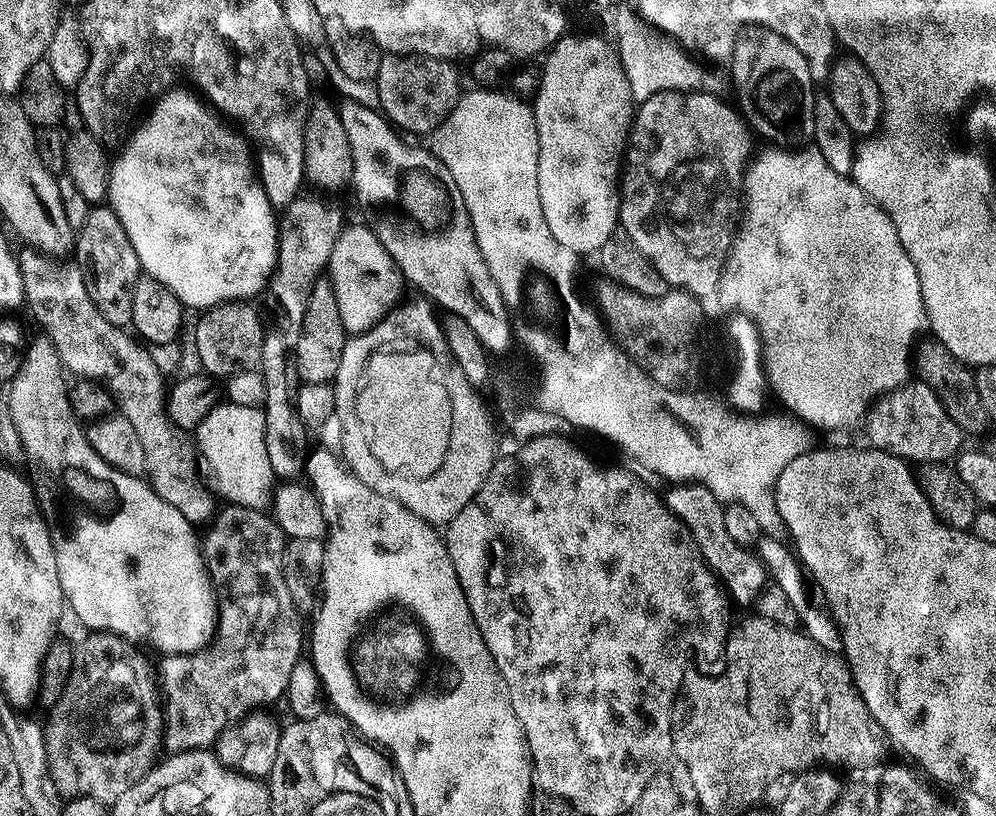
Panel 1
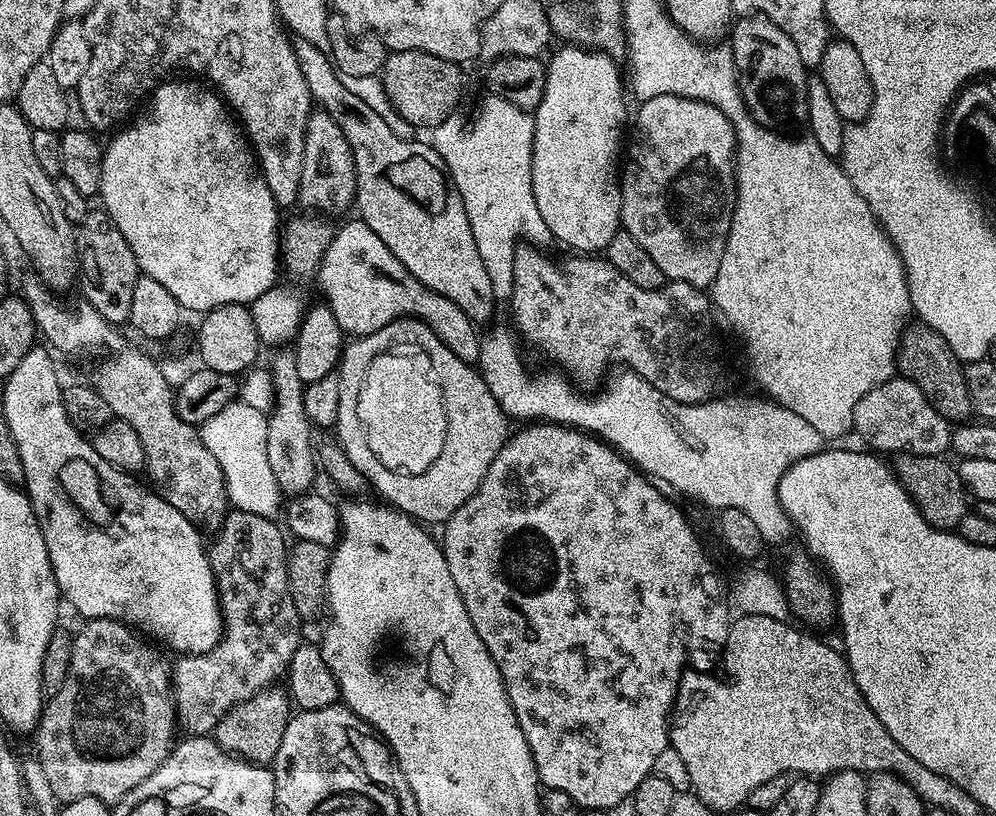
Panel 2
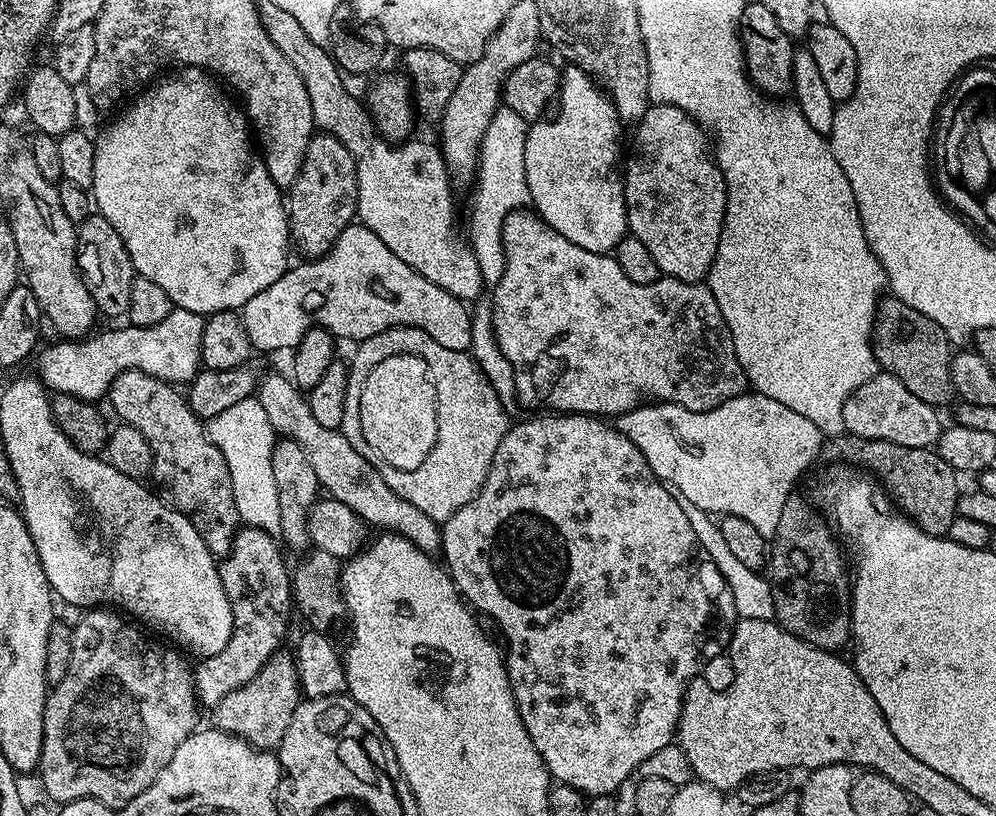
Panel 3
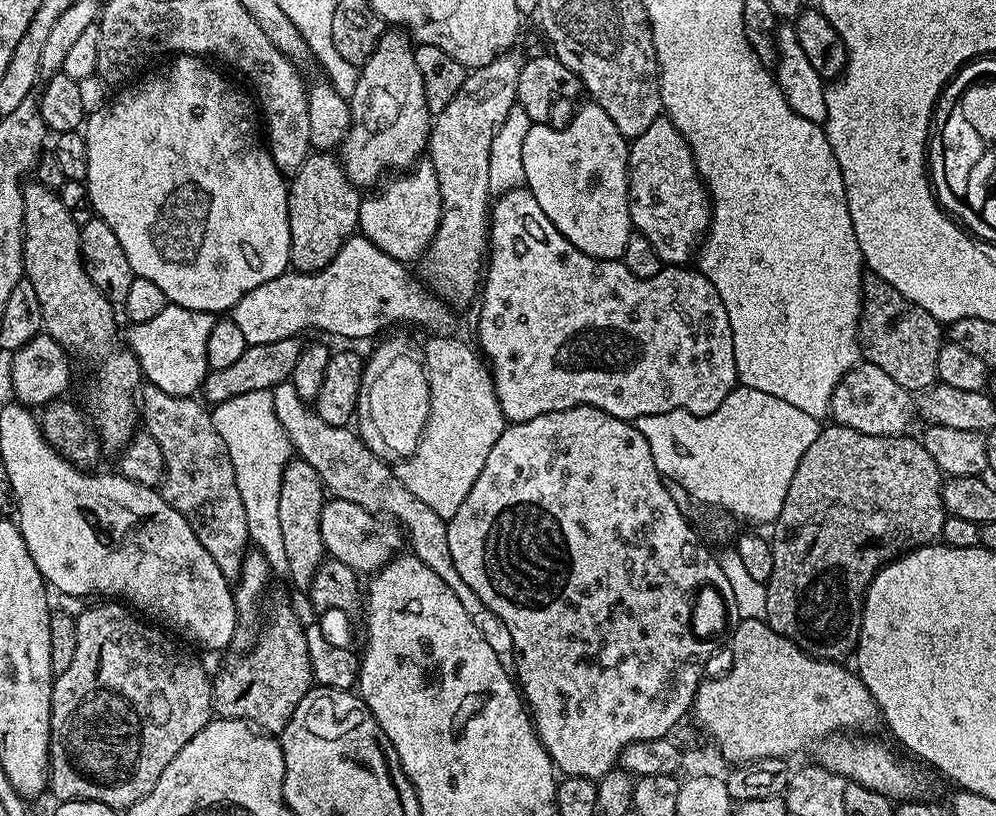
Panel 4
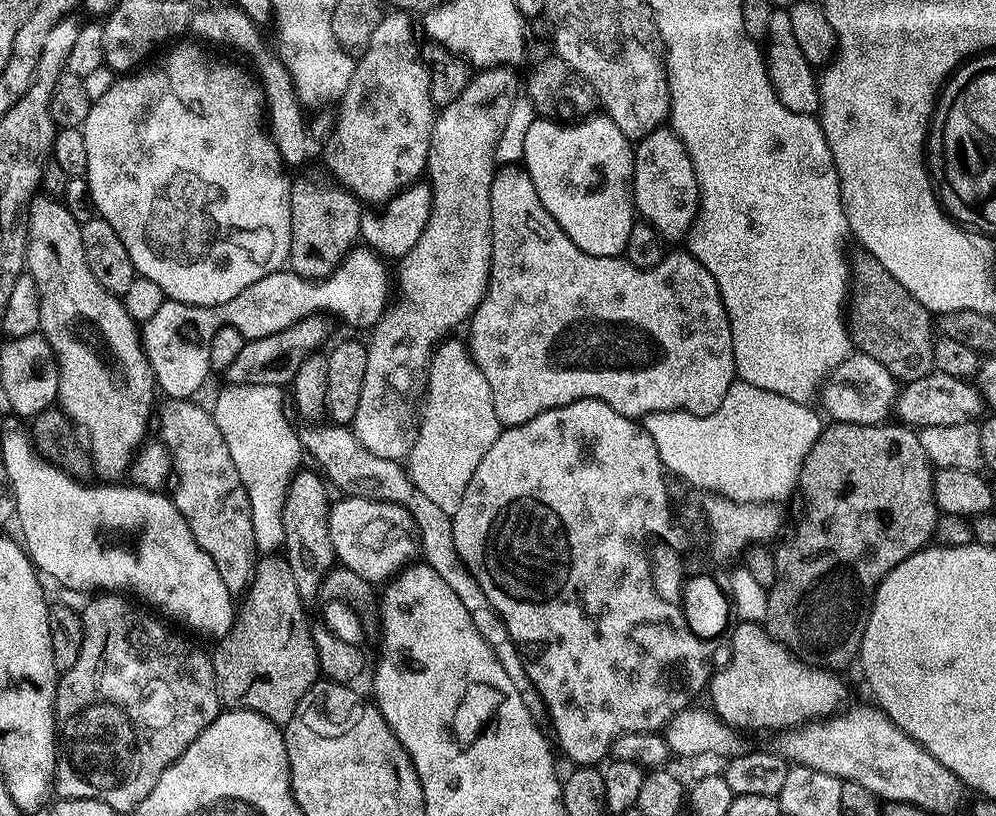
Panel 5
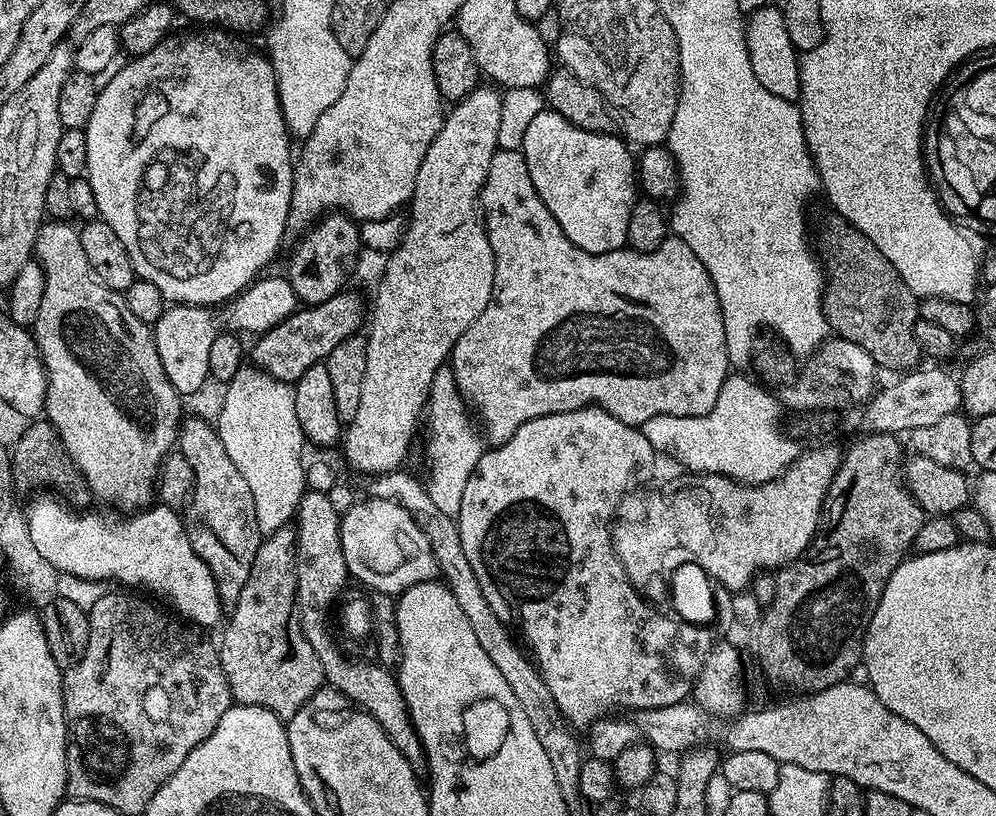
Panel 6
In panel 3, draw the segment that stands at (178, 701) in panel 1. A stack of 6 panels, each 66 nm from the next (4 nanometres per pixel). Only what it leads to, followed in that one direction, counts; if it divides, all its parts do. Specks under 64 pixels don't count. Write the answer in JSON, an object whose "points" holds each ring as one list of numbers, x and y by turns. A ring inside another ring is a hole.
{"points":[[241,526,236,529,236,537,230,550,219,561,222,590,226,590,226,598,232,611,232,633,230,642,226,642,224,649,218,650,218,654,213,656,203,657,197,663,200,665,195,665,194,668,196,699,203,707,205,704,208,710,215,708,235,688,246,686,266,666,266,662,281,651,280,643,288,632,288,615,293,615,294,612,290,564,288,568,283,554,285,555,277,537,266,534,266,530]]}

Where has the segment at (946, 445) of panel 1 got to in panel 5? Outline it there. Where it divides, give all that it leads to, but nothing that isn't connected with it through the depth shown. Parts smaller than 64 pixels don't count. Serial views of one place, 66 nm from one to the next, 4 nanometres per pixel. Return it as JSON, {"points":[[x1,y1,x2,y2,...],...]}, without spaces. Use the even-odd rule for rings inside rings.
{"points":[[861,352,849,353,821,385,818,400,823,413,841,424,872,425,887,419,890,405,895,401,896,382,880,362]]}

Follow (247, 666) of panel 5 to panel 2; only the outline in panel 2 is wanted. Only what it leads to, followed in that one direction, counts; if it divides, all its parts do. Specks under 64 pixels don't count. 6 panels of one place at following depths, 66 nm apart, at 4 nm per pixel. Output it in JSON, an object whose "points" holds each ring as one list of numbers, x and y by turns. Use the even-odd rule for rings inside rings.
{"points":[[269,686,252,695,246,702,232,707,222,717,212,736,223,750,247,759,251,763,266,766,275,760,291,717,292,700,289,693,285,689,278,689,278,686]]}

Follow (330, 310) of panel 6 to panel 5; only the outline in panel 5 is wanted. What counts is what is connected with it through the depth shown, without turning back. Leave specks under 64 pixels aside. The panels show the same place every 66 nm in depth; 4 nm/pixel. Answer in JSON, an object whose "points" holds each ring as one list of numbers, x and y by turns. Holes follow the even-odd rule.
{"points":[[324,314,304,316,298,322,274,334,249,339,242,346,238,358,234,358,234,363,228,367,227,383,261,384,262,386,291,385,294,374,298,374,298,366,302,366,302,362,306,362,308,356,319,353,329,343,328,335,332,332,332,324,327,319,331,320]]}

